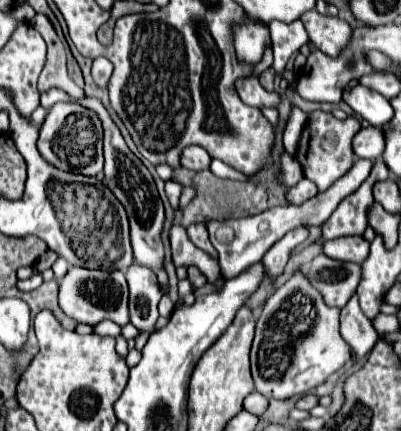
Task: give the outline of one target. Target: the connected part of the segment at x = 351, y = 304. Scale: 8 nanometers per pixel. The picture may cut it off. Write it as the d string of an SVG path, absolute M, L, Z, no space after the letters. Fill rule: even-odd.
M357 294L341 308L341 336L351 344L359 356L367 356L369 350L379 340L379 334L371 326L371 320L363 314L357 302Z

